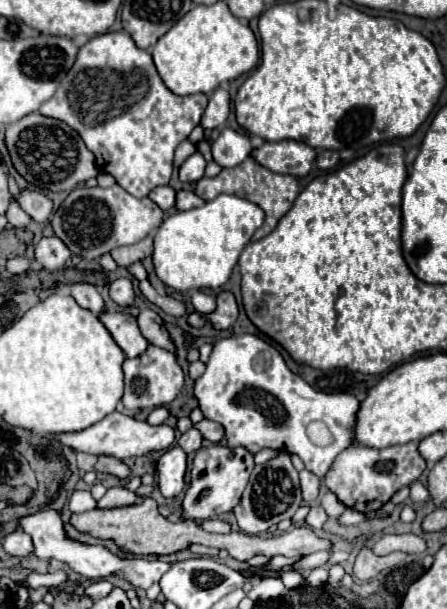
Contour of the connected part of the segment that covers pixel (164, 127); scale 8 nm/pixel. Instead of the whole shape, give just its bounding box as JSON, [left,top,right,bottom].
[38,31,208,197]

